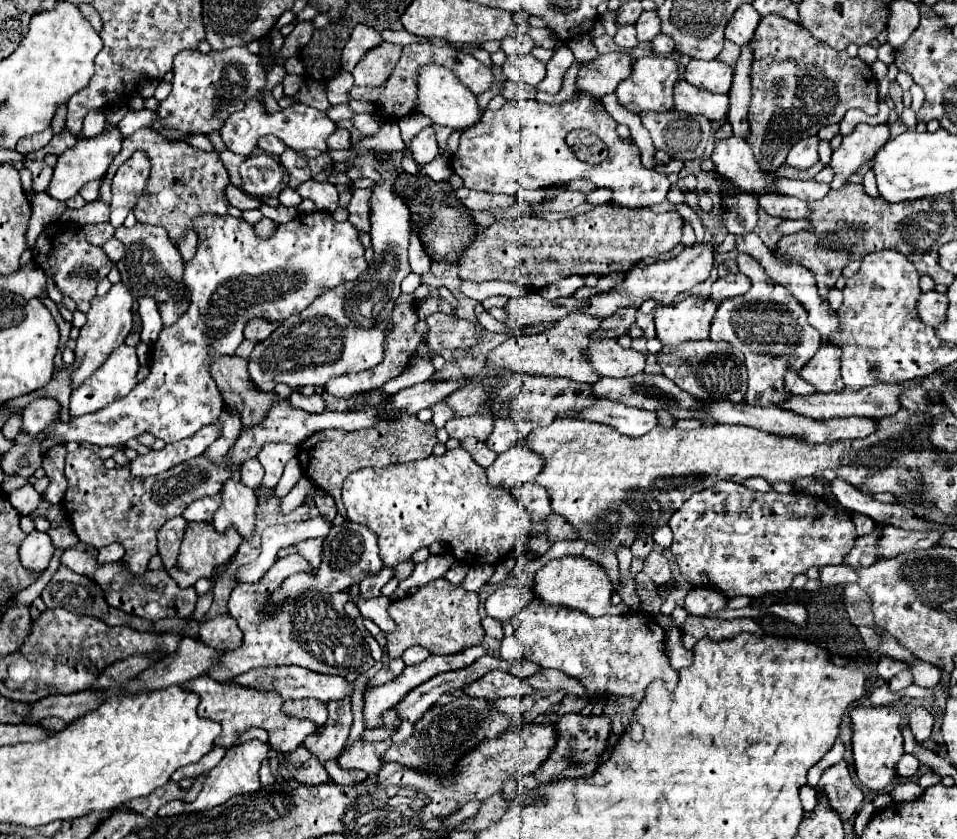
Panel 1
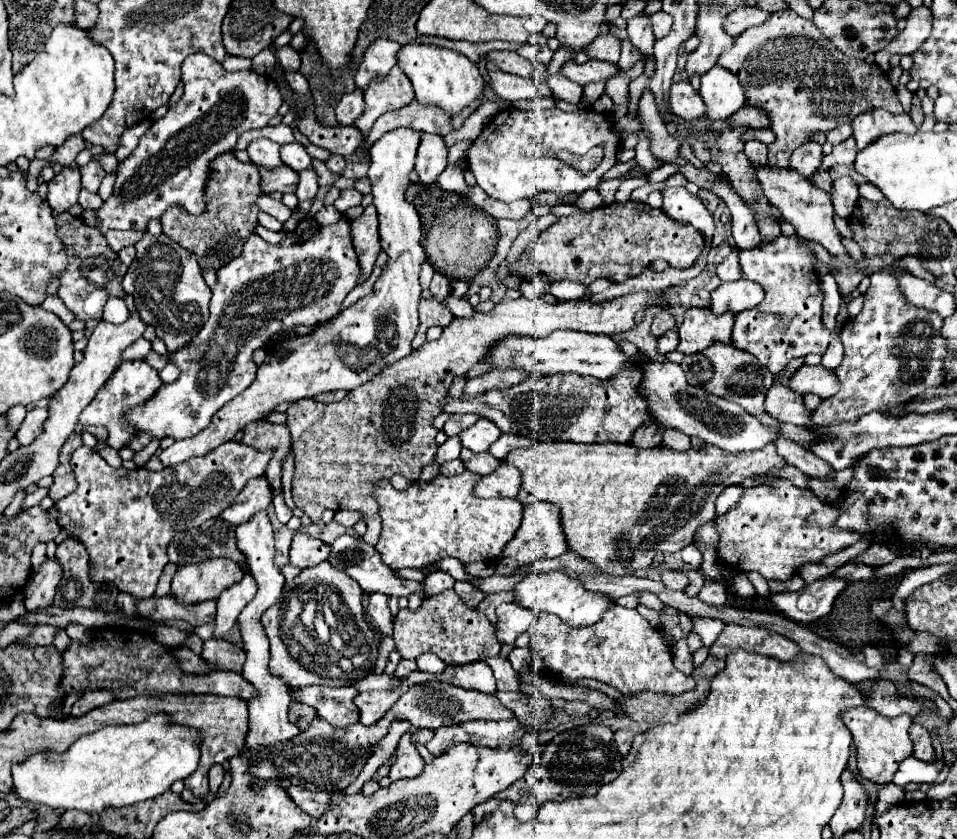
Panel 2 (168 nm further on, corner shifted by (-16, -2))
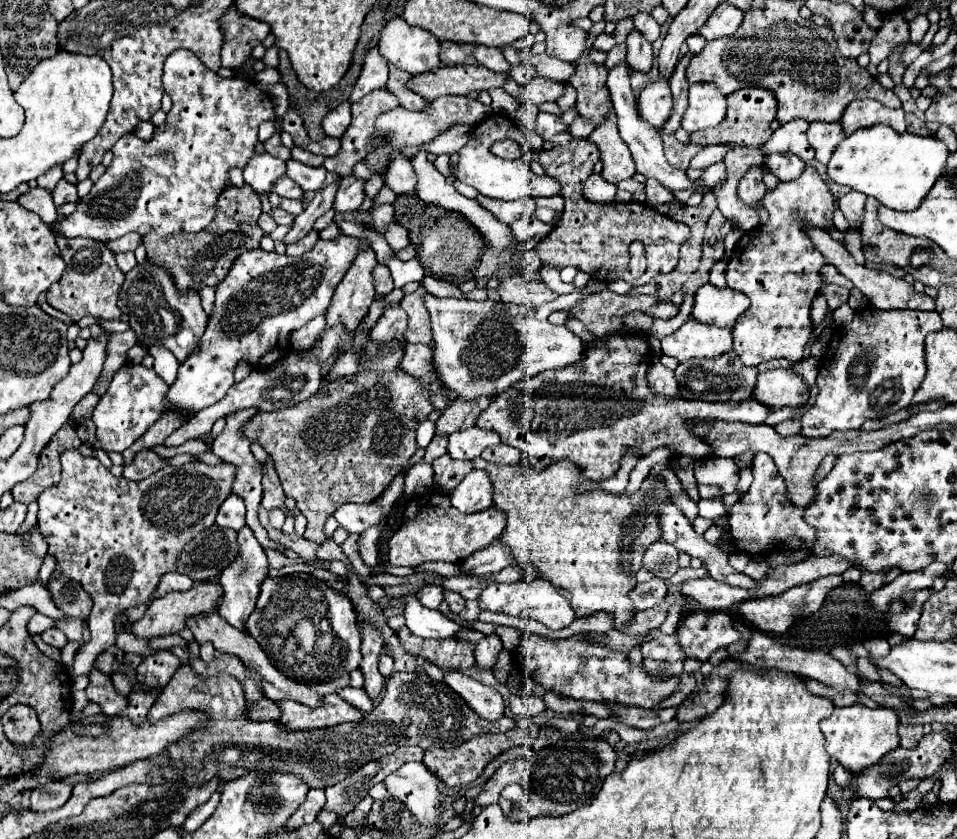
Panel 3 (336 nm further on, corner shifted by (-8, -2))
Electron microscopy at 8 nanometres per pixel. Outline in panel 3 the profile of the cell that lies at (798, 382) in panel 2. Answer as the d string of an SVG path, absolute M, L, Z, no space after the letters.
M772 369L758 375L752 399L766 405L770 411L784 407L800 407L808 401L808 387L792 369Z

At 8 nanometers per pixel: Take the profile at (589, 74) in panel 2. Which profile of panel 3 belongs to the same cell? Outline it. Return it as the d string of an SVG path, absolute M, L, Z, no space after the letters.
M520 51L522 63L530 65L538 71L540 77L552 79L552 81L566 81L568 75L572 75L572 63L550 57L550 55L536 55L534 51Z

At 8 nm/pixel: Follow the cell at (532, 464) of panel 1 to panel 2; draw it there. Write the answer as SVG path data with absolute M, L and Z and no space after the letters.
M502 463L494 473L480 479L476 495L480 497L516 497L522 487L522 473L510 463Z

